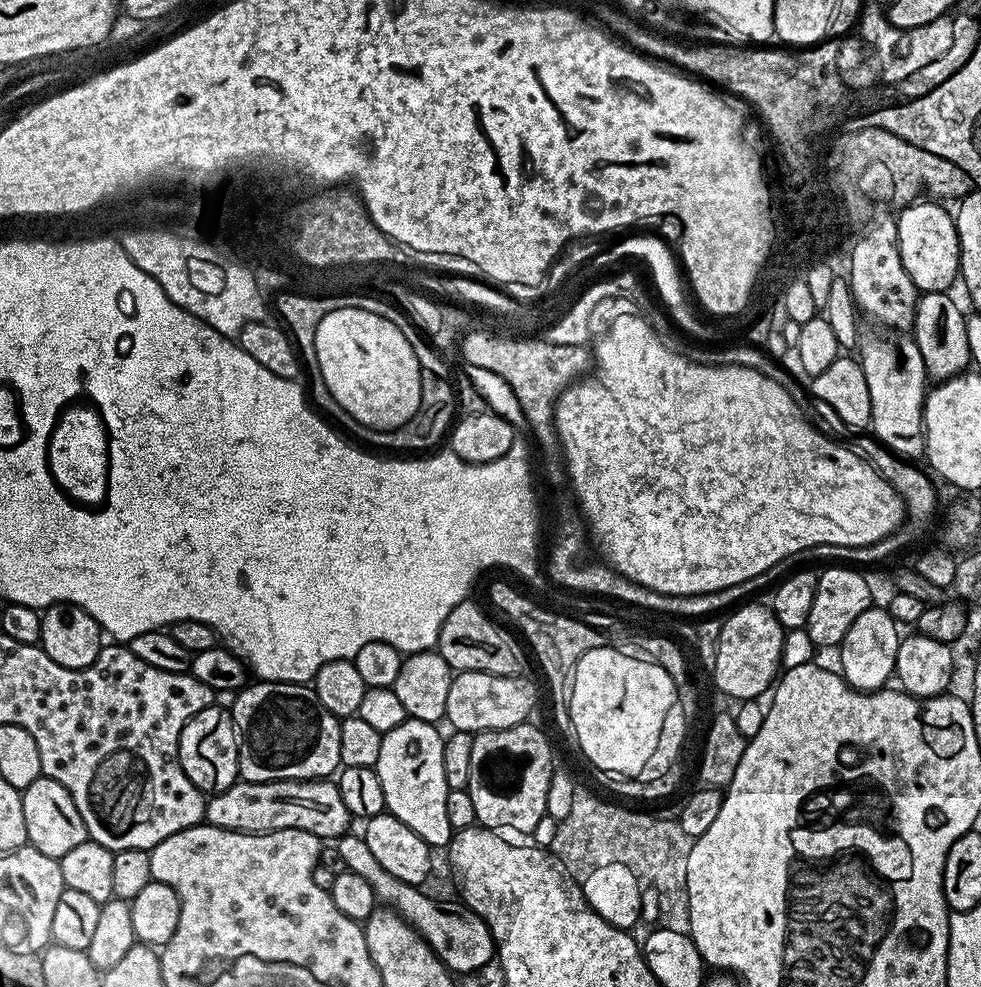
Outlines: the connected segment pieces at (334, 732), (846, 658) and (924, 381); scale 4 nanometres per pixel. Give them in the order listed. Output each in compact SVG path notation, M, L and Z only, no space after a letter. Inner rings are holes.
M262 680L241 688L231 700L230 711L236 727L236 741L240 743L241 781L261 784L271 780L322 780L331 777L341 767L340 720L330 714L322 702L318 702L315 687Z
M873 606L862 610L862 615L846 630L846 638L838 646L840 652L839 671L844 681L857 692L874 692L893 679L898 658L898 646L902 639L898 621L887 607Z
M876 331L880 332L869 336L867 333L858 345L858 359L866 374L866 387L870 389L871 435L901 458L923 457L924 397L930 377L924 369L922 350L918 350L915 339L903 331Z

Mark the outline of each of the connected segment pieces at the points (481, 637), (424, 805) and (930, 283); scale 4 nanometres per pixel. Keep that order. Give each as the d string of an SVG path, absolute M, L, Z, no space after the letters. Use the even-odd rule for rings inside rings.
M469 598L454 606L442 622L436 648L442 658L457 672L485 672L499 676L518 676L525 671L524 654L526 648L519 639L515 640L500 624L495 624L482 609Z
M407 719L402 726L394 726L394 730L383 733L382 750L378 750L378 762L375 771L385 796L384 807L392 813L398 822L406 822L418 838L422 838L433 849L444 850L451 844L454 829L450 826L450 818L446 818L446 794L450 791L446 782L446 774L442 767L442 750L445 737L440 736L441 729L435 724L427 724L421 720Z
M917 202L899 209L895 217L896 245L906 274L921 293L948 292L960 275L960 243L956 221L940 202ZM928 203L928 204L924 204Z

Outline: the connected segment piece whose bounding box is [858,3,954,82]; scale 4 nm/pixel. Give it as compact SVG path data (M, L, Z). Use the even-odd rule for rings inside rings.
M867 3L863 7L858 21L858 32L860 30L863 36L861 39L869 47L872 45L876 49L876 54L880 60L880 62L878 61L878 70L882 78L894 79L893 81L896 82L902 81L911 75L911 71L916 70L925 62L936 60L953 44L954 21L949 15L940 16L924 26L899 31L894 34L895 37L890 36L892 34L891 27L882 22L883 18L882 8L880 10L878 5ZM880 20L882 25L880 25Z

